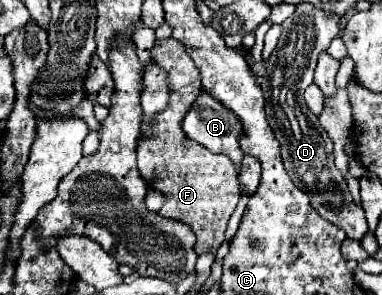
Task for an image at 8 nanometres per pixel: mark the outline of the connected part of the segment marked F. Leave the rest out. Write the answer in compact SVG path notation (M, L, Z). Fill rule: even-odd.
M174 38L156 42L152 48L152 62L168 72L170 102L168 108L156 118L156 124L138 140L138 170L154 190L160 190L166 196L166 204L160 214L192 226L198 238L196 252L202 254L206 250L216 250L224 240L228 218L238 204L234 164L230 164L228 156L212 154L198 142L186 138L182 130L182 120L202 90L200 72L182 44Z

